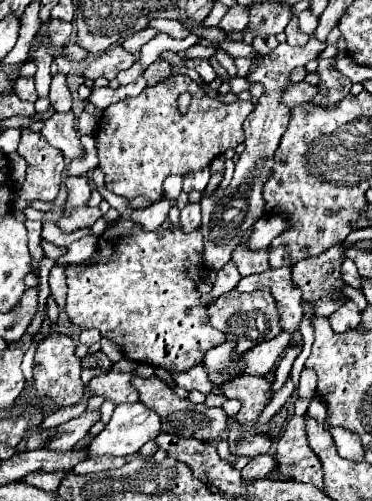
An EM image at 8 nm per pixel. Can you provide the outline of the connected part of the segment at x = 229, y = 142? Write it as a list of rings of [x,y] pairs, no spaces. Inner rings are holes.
[[[170,75],[168,79],[146,87],[138,97],[122,99],[108,109],[104,109],[102,119],[100,119],[100,129],[96,135],[96,147],[98,147],[98,159],[100,159],[100,169],[106,175],[106,189],[110,189],[116,195],[122,195],[126,199],[134,199],[138,195],[144,195],[152,201],[162,199],[162,181],[168,175],[188,175],[196,173],[212,163],[214,157],[222,155],[228,149],[236,149],[244,141],[244,131],[242,123],[246,117],[254,111],[252,101],[234,101],[234,103],[224,103],[214,97],[208,97],[202,87],[192,81],[186,75]],[[188,91],[192,95],[192,103],[186,113],[178,111],[178,95]]]

